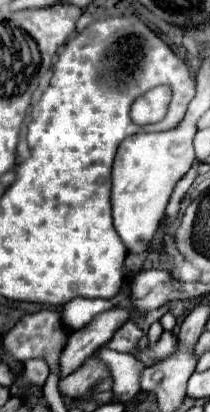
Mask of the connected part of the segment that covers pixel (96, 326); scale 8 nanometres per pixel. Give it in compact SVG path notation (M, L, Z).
M111 308L99 316L95 316L85 328L73 332L67 338L67 344L59 358L59 378L75 372L97 348L111 340L113 330L129 320L129 312L125 308Z

